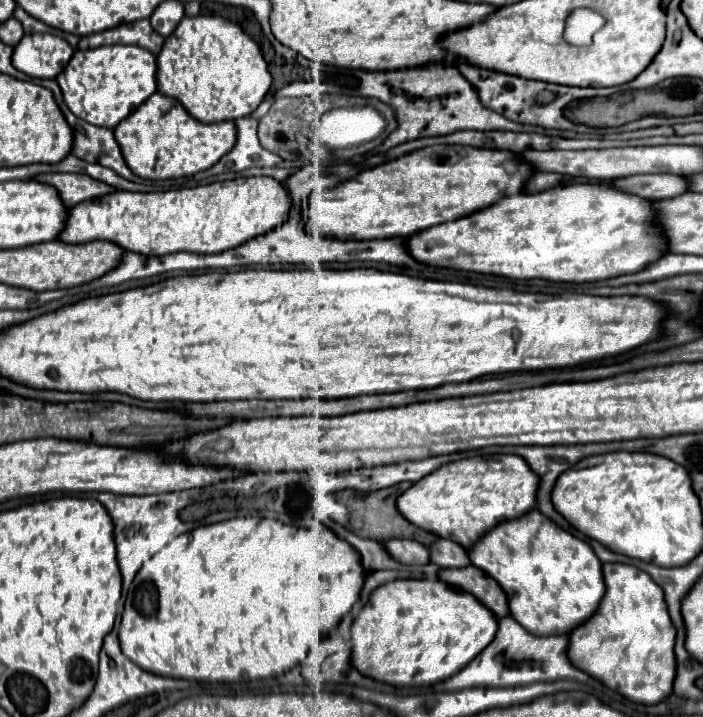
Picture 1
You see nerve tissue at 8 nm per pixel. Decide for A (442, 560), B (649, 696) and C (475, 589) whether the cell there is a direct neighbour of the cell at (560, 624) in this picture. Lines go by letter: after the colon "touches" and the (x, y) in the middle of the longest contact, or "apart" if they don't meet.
A: touches (469, 558)
B: touches (600, 601)
C: touches (497, 583)

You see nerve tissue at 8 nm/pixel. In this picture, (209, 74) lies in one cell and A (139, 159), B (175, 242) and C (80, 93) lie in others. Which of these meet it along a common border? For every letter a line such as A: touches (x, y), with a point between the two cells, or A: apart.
A: touches (189, 112)
B: apart
C: touches (156, 73)

